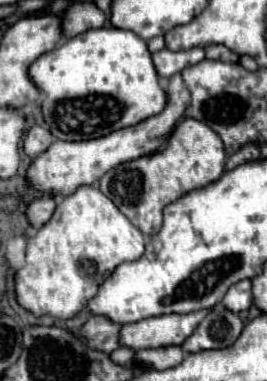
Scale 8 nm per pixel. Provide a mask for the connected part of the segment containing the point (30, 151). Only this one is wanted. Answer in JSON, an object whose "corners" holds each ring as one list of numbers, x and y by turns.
{"corners":[[31,126,25,136,23,136,23,152,29,156,29,158,35,158,39,156,43,150,49,148,49,144,53,142,53,136,49,134,47,128,43,126]]}

